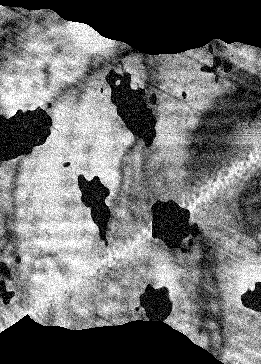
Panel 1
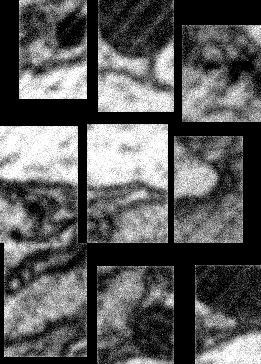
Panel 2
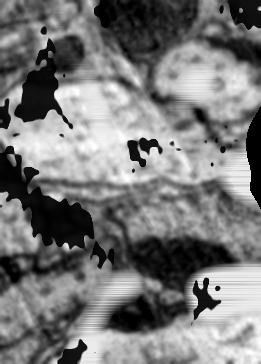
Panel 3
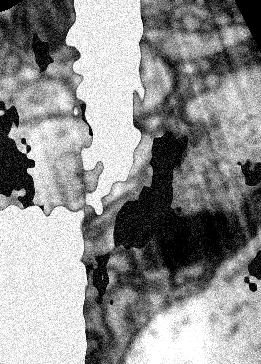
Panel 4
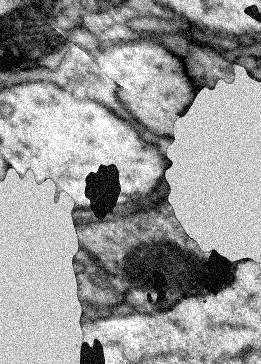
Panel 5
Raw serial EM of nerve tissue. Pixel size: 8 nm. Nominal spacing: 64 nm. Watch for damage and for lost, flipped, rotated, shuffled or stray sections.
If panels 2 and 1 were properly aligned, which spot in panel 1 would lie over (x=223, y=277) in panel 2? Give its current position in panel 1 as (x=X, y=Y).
(x=204, y=157)

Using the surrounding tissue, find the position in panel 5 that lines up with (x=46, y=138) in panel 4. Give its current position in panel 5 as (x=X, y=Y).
(x=87, y=114)

